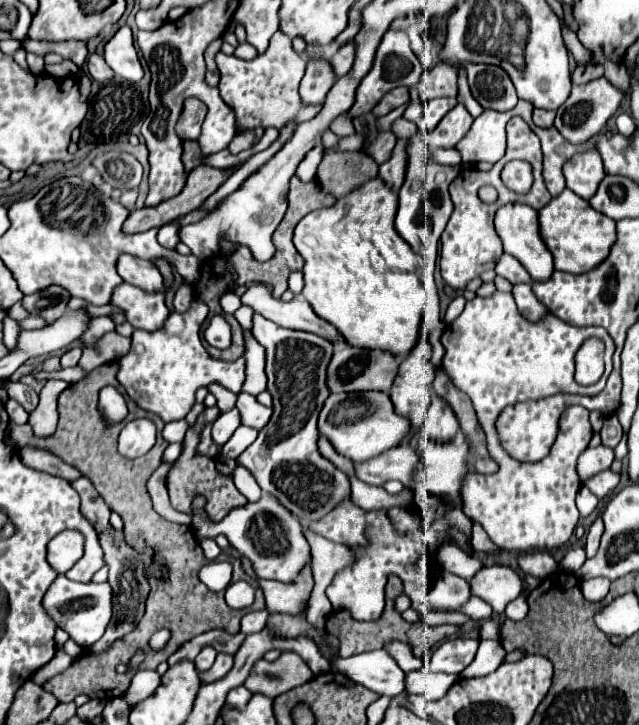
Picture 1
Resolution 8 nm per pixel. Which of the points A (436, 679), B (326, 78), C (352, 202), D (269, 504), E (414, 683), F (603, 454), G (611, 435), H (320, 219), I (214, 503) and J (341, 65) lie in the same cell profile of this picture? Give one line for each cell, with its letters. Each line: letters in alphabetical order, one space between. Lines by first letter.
A E
B
C H
D
F
G
I
J

